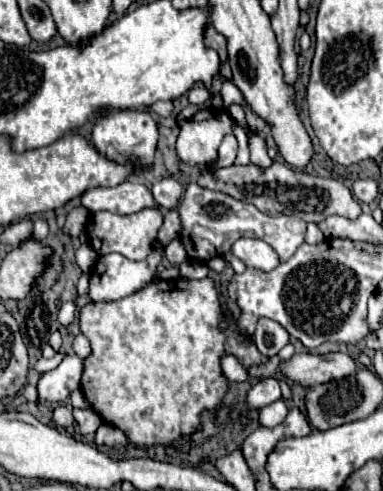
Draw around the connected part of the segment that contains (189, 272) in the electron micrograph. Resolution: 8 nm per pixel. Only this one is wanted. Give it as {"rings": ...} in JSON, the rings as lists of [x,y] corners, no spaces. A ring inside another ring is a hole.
{"rings":[[[184,261],[180,265],[180,275],[186,279],[204,279],[208,271],[210,269],[206,265],[194,265],[194,261]]]}

